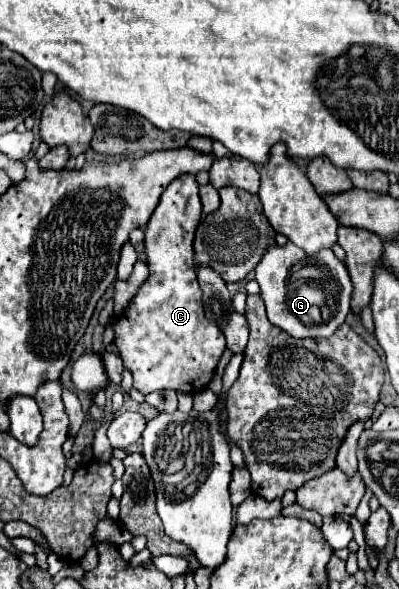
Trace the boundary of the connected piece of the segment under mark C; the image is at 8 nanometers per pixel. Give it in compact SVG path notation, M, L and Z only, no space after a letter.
M182 175L174 179L166 191L160 197L158 207L154 209L150 221L146 223L144 231L144 251L146 251L146 265L150 269L148 279L140 285L136 295L130 299L128 307L124 313L116 319L114 323L114 341L120 359L124 361L124 367L132 373L134 387L142 393L148 395L152 391L162 391L162 389L174 389L174 391L184 391L184 393L198 393L208 387L208 383L214 377L216 365L226 349L224 335L220 329L210 323L204 315L204 305L202 305L202 291L198 287L196 279L196 263L194 263L194 233L202 217L202 203L198 197L198 183L194 175Z

